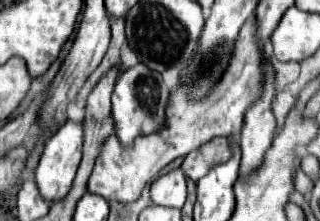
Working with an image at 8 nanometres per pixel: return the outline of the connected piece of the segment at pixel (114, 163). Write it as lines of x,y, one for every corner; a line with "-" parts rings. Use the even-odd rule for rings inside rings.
251,17
239,33
233,65
229,65
229,73
221,77
221,85
217,85
217,89
213,89
213,93
209,93
205,101
185,101
185,93
181,93
179,87
169,97
169,125
153,137
137,137
137,145
133,145
133,149
121,149
117,137
109,137
105,149
101,149
101,157
97,157
87,189
91,193
99,193
107,201
133,203
139,199
145,183
153,181
159,175
159,171
165,165
169,165
175,157
185,157
215,137
239,133
247,107
253,103
253,97
261,91
259,65
261,53
257,53
257,41
253,41

